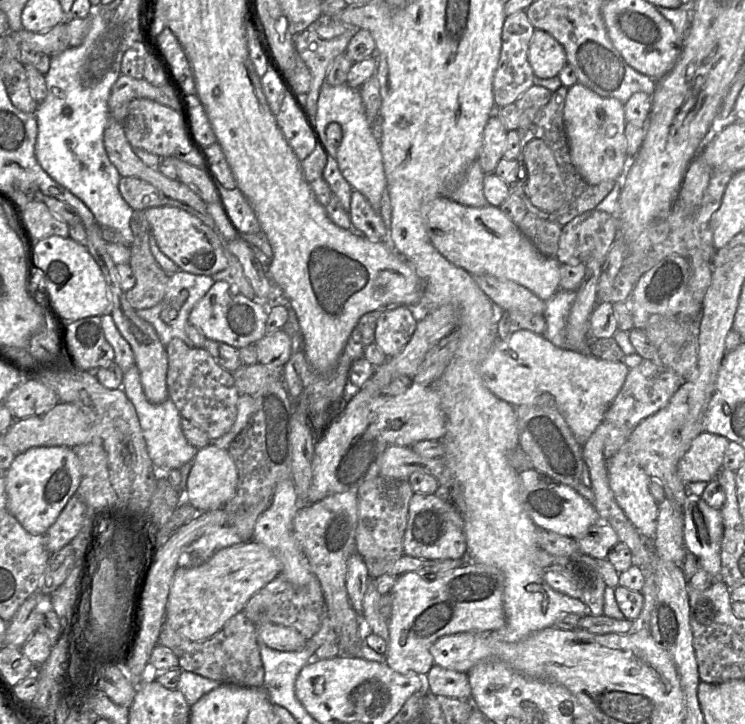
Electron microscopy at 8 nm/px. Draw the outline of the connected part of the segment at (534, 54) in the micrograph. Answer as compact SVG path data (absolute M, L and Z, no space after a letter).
M535 29L531 38L528 60L538 79L558 76L568 63L563 46L552 35L539 29Z

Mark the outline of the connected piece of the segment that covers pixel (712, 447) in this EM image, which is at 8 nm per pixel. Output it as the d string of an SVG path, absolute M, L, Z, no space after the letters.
M703 431L693 441L678 463L677 472L684 484L710 482L723 468L729 441L727 438Z

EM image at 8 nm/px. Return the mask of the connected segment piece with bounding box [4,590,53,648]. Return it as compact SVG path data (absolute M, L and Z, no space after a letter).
M38 590L30 595L7 623L4 646L21 648L37 630L44 614L50 610L53 610L50 595Z

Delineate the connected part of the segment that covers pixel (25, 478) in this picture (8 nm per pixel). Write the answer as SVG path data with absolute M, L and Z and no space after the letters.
M39 446L16 455L5 472L6 509L31 534L44 535L81 483L80 461L72 448Z

